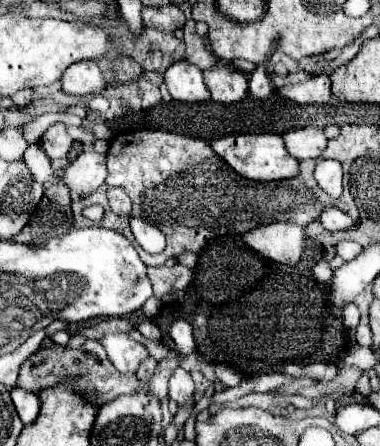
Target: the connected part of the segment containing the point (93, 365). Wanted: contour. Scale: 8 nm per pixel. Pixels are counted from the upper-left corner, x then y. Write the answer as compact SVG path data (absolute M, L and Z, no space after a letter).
M88 340L80 348L40 348L34 352L22 366L20 376L16 380L16 388L30 390L32 394L40 394L46 388L54 388L60 382L68 382L76 394L80 394L86 402L100 408L106 402L112 402L118 396L134 394L140 390L140 380L136 374L120 374L114 370L112 362L106 358L106 352L98 340Z

